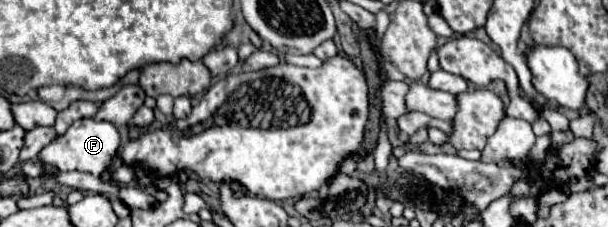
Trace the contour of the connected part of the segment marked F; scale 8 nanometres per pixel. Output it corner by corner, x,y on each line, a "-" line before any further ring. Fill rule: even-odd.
82,118
76,120
62,136
46,144
40,150
38,160
56,170
80,170
80,172
90,172
94,176
102,176
108,170
118,148
120,148
120,134
114,124
96,122
94,118

